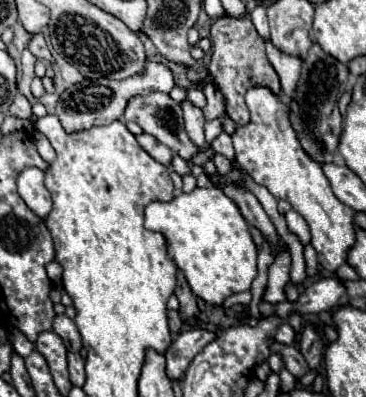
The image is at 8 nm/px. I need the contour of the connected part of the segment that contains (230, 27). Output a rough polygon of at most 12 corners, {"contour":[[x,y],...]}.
{"contour":[[250,18],[212,24],[208,72],[226,114],[250,122],[250,86],[280,94],[280,78]]}

